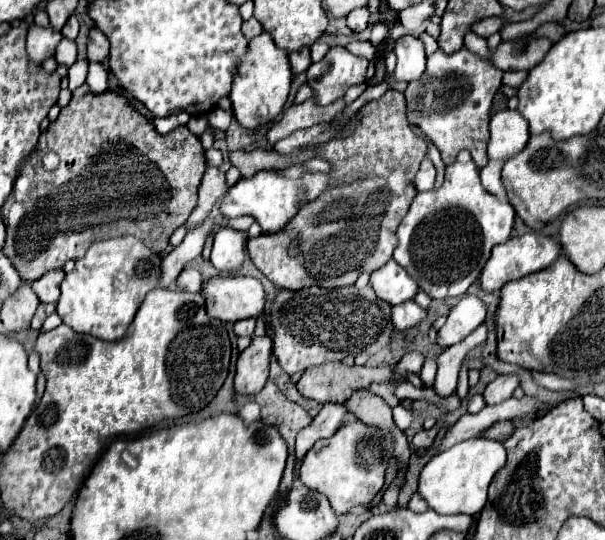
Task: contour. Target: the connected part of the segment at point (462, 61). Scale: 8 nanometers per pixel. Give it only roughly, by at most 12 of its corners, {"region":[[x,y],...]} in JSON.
{"region":[[437,50],[405,90],[407,118],[455,162],[489,162],[503,70]]}

